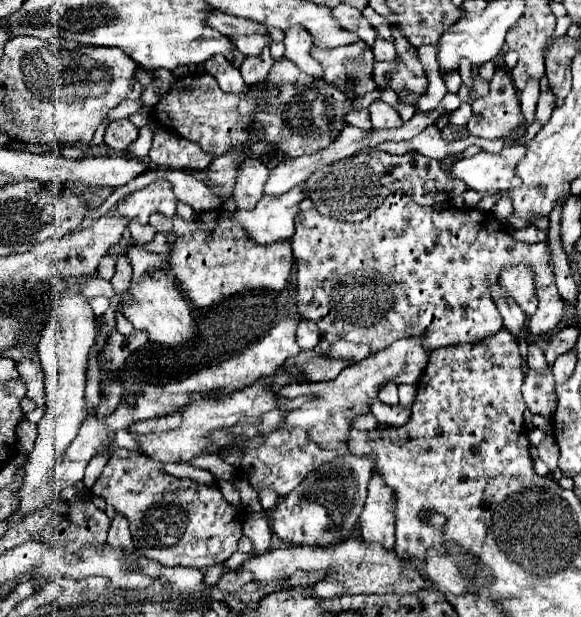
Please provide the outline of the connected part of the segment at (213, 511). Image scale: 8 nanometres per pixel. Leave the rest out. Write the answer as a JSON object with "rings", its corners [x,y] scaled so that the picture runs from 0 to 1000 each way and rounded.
{"rings":[[[200,726],[179,755],[172,775],[158,788],[158,801],[176,807],[182,817],[196,820],[200,830],[224,843],[224,862],[238,895],[282,917],[324,917],[355,921],[392,908],[410,891],[410,875],[417,869],[417,843],[410,823],[396,820],[372,788],[351,788],[327,775],[303,775],[279,762],[279,749],[251,742],[241,733],[224,733]]]}

